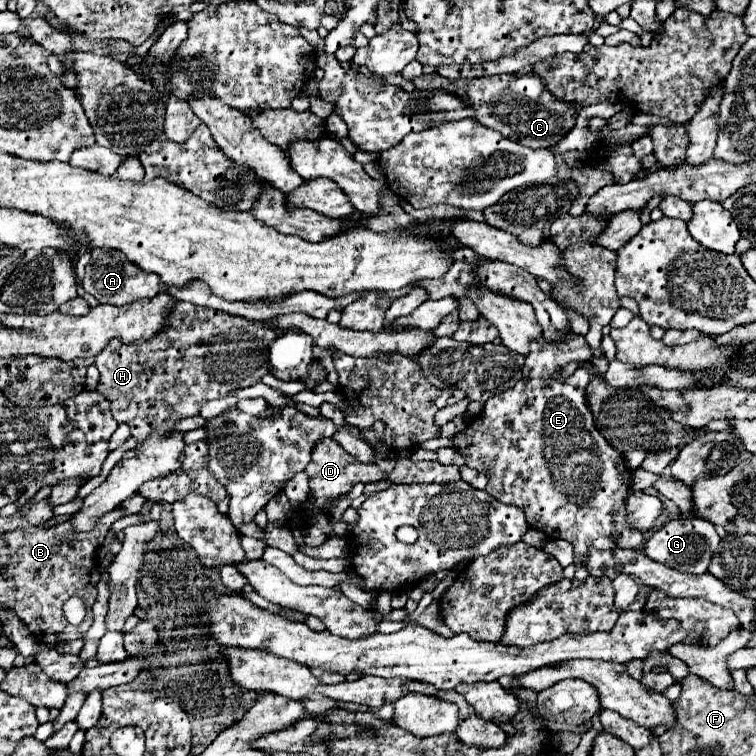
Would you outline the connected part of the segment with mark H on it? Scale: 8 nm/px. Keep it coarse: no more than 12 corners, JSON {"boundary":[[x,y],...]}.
{"boundary":[[178,302],[96,356],[144,442],[268,374],[276,332]]}

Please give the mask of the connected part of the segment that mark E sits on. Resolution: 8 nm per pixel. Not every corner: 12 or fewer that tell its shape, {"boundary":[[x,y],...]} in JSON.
{"boundary":[[584,336],[524,376],[454,436],[530,528],[642,548],[630,470],[596,430]]}

